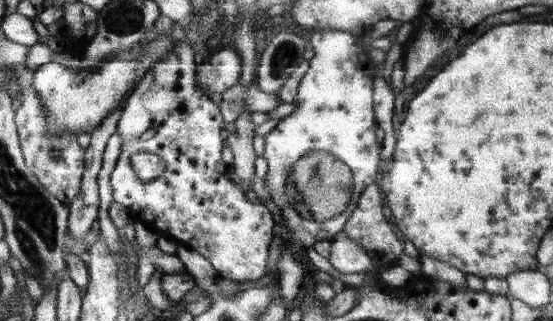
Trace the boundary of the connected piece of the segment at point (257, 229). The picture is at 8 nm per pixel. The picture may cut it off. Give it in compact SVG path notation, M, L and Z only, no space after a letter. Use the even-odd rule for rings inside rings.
M181 38L164 57L149 67L126 98L116 126L123 143L110 179L114 202L129 208L135 222L150 223L158 232L197 250L211 262L218 276L239 284L242 281L252 283L265 273L276 223L265 205L248 201L245 190L229 177L228 168L222 160L225 138L221 131L225 124L220 105L200 89L196 79L197 69L193 47ZM143 134L149 134L147 139L140 138ZM141 151L153 152L165 159L166 167L161 176L150 181L142 181L137 176L129 159Z

